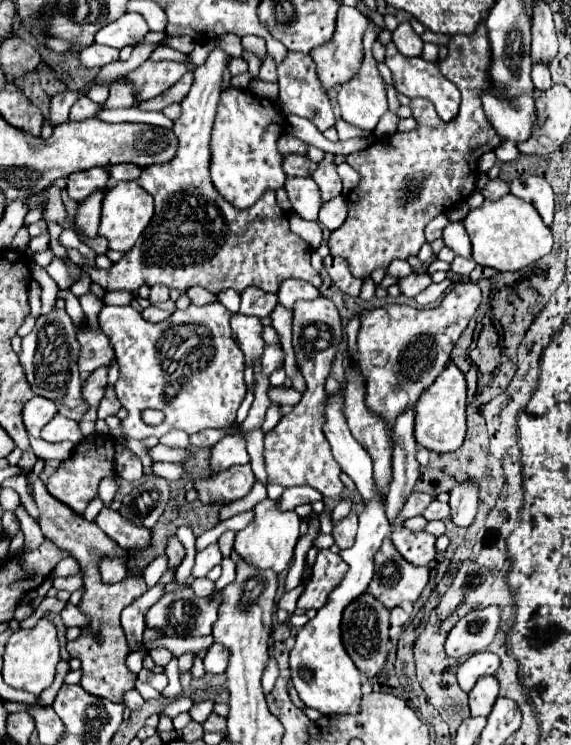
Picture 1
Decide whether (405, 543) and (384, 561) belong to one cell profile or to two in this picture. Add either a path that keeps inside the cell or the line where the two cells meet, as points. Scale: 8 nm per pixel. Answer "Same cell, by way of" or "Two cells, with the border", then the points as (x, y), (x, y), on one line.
Two cells, with the border (390, 536), (393, 546), (396, 547), (398, 553), (406, 561), (415, 566), (428, 566)

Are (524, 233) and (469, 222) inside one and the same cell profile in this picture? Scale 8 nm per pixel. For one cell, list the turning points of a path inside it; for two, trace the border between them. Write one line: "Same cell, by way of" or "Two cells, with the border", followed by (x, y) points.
Same cell, by way of (497, 235)

